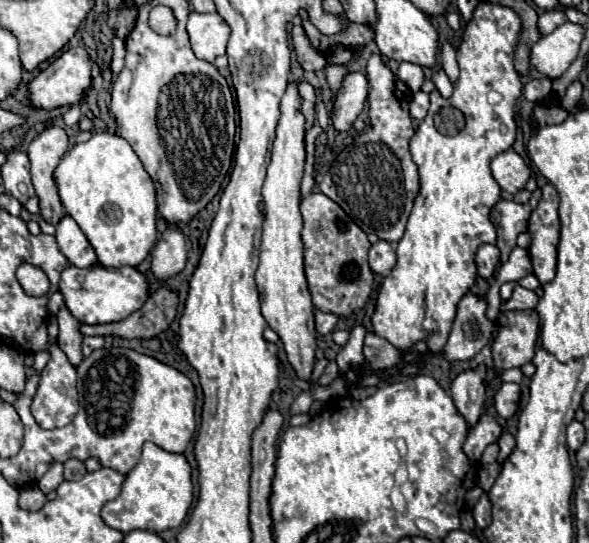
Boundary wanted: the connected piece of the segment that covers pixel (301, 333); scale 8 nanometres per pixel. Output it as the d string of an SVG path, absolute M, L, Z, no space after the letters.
M289 83L281 97L281 117L277 123L277 135L271 147L271 161L267 165L267 179L263 183L265 223L261 239L261 263L255 273L257 291L261 299L261 313L267 325L279 335L285 345L289 363L297 375L309 381L315 363L315 323L313 303L303 273L303 243L301 229L303 219L299 213L299 185L305 165L305 117L301 113L301 95L297 83Z

